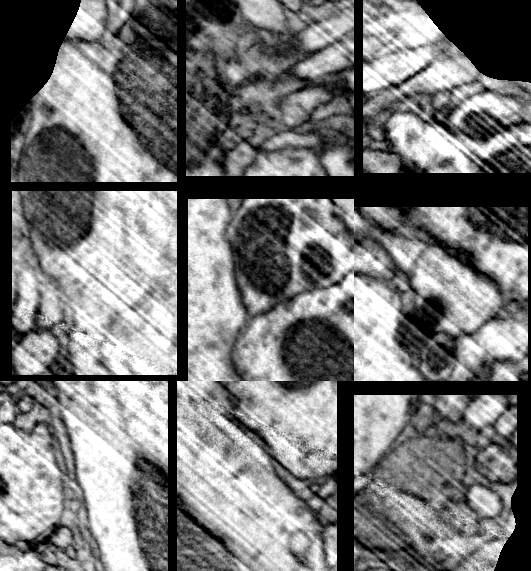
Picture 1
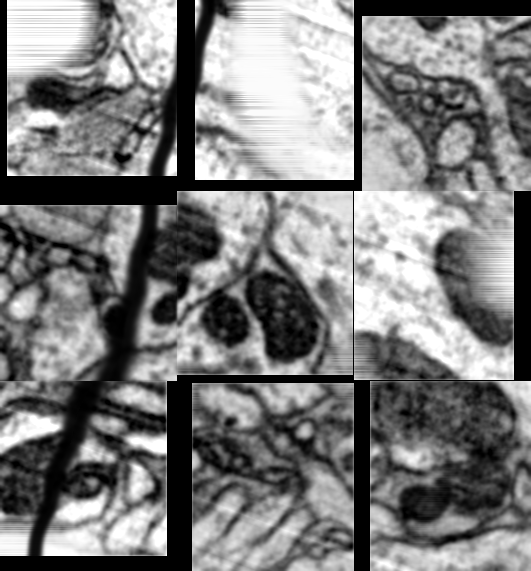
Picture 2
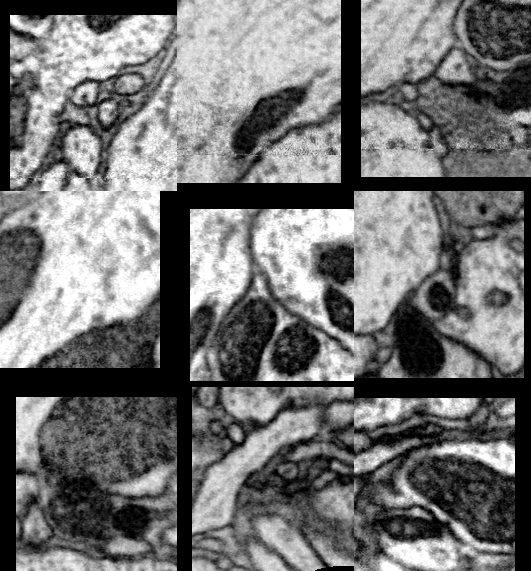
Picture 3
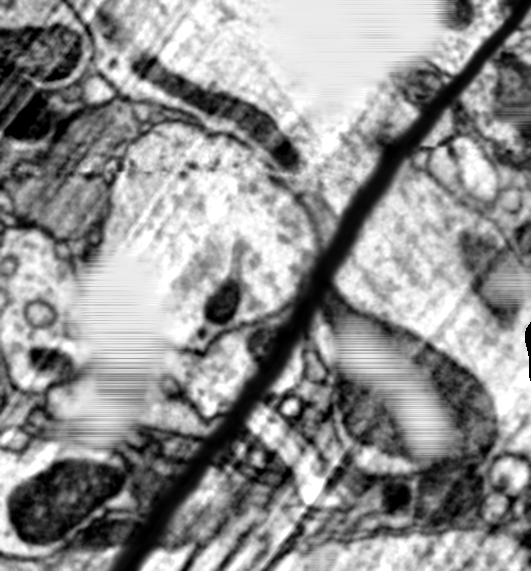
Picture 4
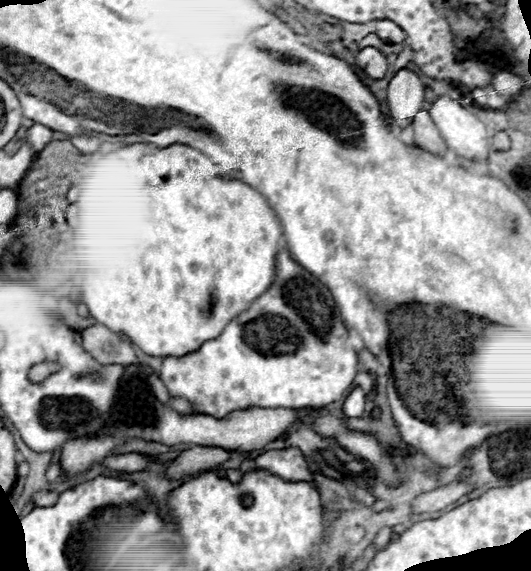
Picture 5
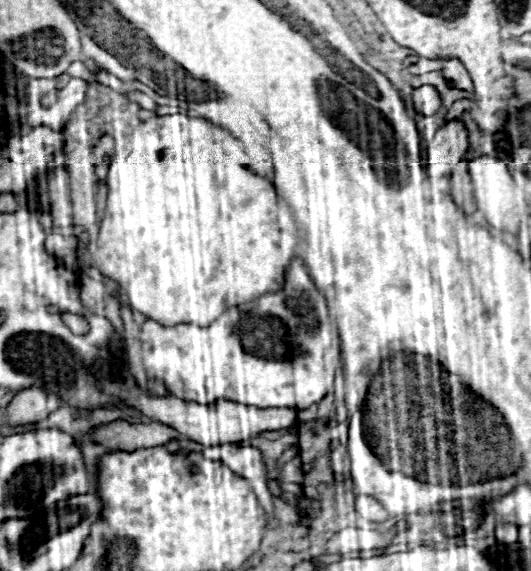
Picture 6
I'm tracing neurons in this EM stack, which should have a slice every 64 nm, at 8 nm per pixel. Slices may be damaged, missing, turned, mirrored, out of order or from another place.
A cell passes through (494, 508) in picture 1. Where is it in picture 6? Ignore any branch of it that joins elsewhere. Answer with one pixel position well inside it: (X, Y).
(8, 204)

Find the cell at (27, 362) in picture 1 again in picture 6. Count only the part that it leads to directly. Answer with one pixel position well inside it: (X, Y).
(449, 147)

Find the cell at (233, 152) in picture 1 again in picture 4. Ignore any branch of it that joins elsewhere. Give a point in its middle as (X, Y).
(317, 371)

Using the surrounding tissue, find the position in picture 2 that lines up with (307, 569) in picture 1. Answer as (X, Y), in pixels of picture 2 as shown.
(138, 35)

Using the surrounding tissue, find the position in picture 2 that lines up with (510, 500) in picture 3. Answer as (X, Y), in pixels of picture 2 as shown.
(15, 472)

